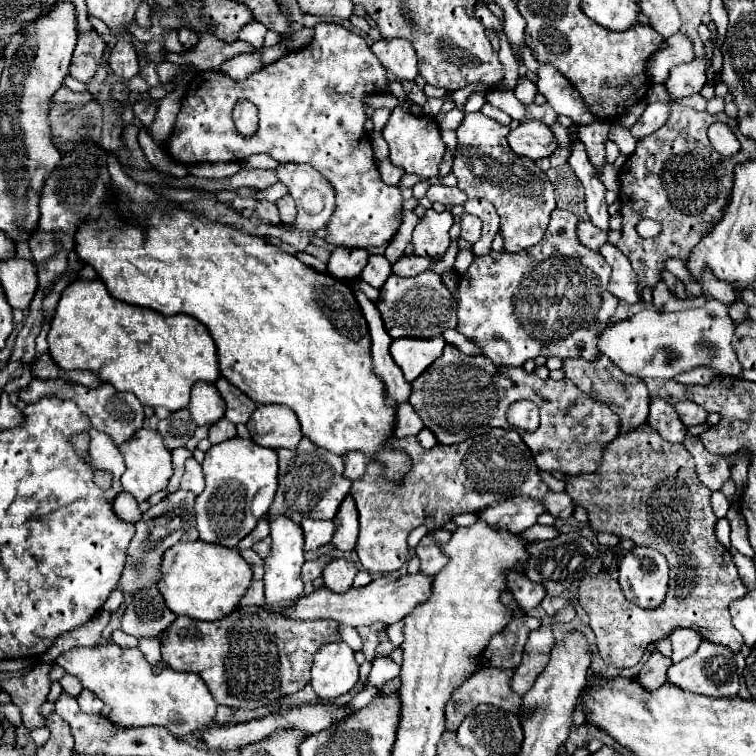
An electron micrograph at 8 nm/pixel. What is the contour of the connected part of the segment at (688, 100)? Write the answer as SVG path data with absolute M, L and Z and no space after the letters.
M697 93L697 95L689 95L689 97L683 97L683 99L679 99L677 103L681 103L681 105L685 105L685 107L691 107L691 109L695 109L695 111L705 111L705 105L707 105L707 101Z

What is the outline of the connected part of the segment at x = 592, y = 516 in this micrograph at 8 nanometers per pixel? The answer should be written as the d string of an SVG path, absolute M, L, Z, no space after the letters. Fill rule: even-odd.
M641 425L631 433L625 433L625 435L621 433L619 437L615 437L615 441L611 441L605 447L601 465L595 473L581 473L575 477L567 477L565 491L573 497L575 505L581 505L589 511L589 525L595 533L603 533L603 531L615 533L621 539L633 539L635 545L653 547L667 557L671 567L671 579L669 579L671 585L663 605L659 605L657 609L641 609L629 603L623 597L619 583L609 573L587 575L581 581L577 589L577 601L583 607L583 611L589 615L589 625L595 631L599 655L607 663L613 663L617 667L637 665L649 643L667 637L677 627L693 629L703 639L719 641L721 645L727 645L735 653L741 651L743 637L739 637L739 633L731 625L729 603L745 597L747 587L743 585L737 573L737 567L733 563L729 549L725 549L715 537L717 517L709 503L711 491L707 491L707 487L699 481L695 473L695 461L683 445L663 441L663 437L655 433L651 425Z

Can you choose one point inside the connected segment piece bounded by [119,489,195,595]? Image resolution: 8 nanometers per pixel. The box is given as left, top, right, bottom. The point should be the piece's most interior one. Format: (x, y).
(161, 527)

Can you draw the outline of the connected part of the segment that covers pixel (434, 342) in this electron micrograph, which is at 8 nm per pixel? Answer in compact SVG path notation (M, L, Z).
M441 335L431 339L395 339L391 343L391 355L407 381L413 381L441 355L445 345Z

